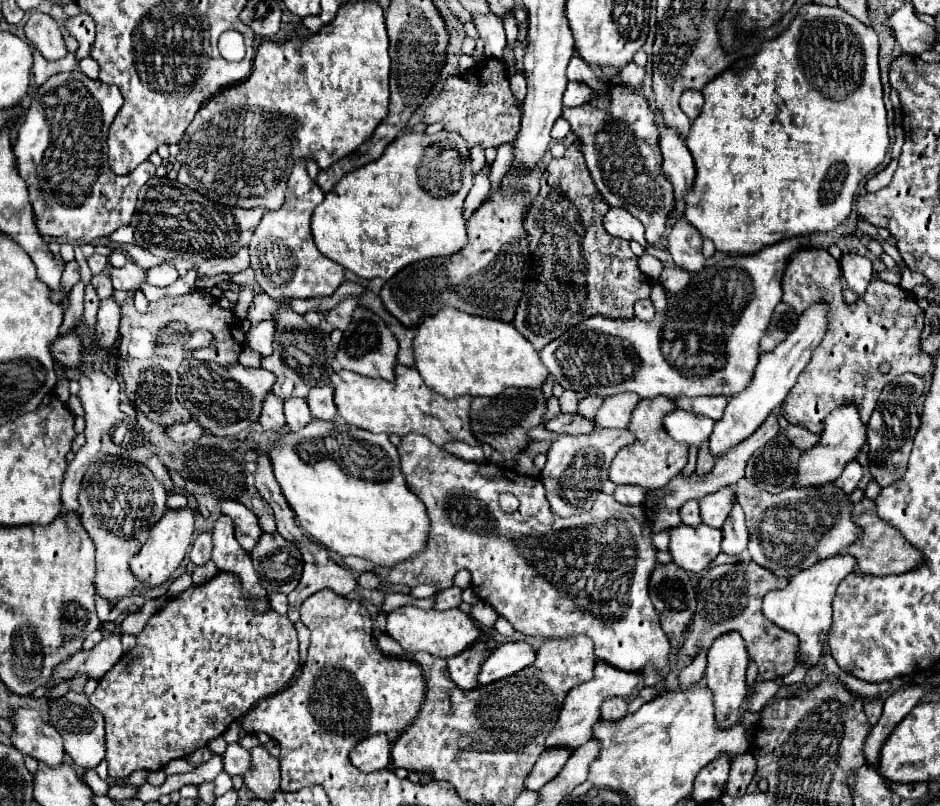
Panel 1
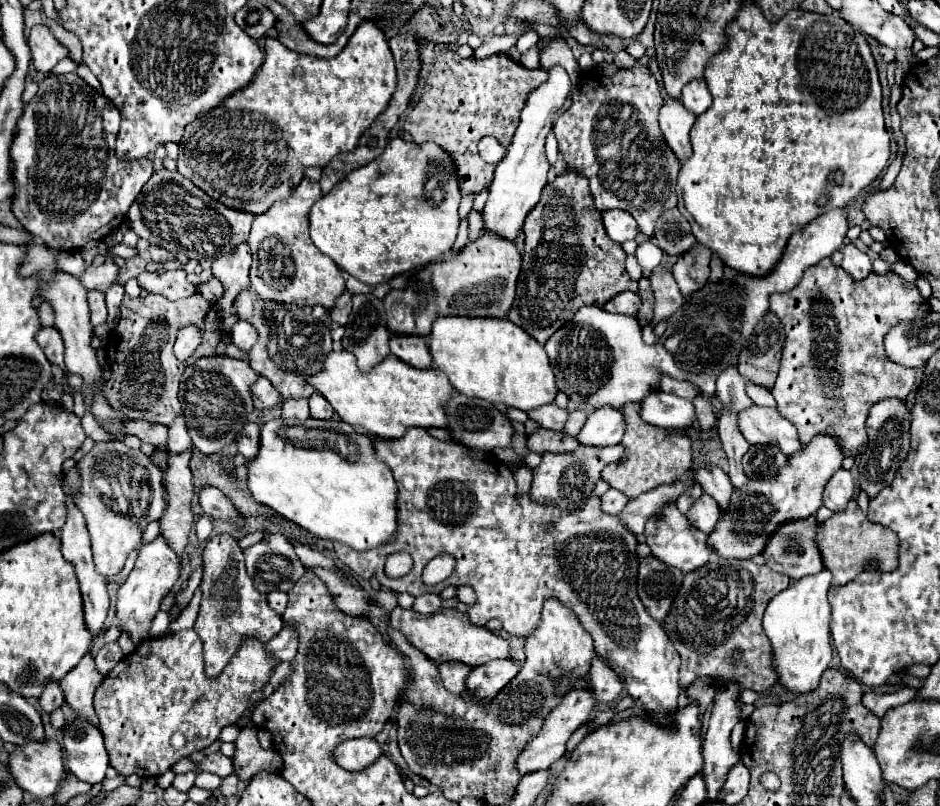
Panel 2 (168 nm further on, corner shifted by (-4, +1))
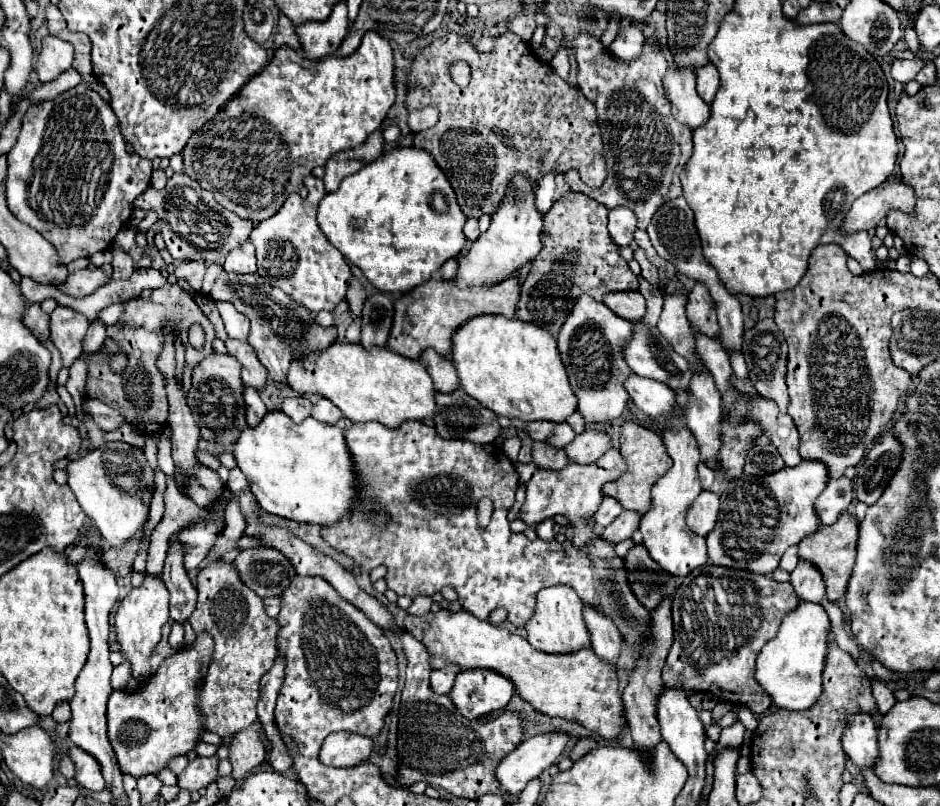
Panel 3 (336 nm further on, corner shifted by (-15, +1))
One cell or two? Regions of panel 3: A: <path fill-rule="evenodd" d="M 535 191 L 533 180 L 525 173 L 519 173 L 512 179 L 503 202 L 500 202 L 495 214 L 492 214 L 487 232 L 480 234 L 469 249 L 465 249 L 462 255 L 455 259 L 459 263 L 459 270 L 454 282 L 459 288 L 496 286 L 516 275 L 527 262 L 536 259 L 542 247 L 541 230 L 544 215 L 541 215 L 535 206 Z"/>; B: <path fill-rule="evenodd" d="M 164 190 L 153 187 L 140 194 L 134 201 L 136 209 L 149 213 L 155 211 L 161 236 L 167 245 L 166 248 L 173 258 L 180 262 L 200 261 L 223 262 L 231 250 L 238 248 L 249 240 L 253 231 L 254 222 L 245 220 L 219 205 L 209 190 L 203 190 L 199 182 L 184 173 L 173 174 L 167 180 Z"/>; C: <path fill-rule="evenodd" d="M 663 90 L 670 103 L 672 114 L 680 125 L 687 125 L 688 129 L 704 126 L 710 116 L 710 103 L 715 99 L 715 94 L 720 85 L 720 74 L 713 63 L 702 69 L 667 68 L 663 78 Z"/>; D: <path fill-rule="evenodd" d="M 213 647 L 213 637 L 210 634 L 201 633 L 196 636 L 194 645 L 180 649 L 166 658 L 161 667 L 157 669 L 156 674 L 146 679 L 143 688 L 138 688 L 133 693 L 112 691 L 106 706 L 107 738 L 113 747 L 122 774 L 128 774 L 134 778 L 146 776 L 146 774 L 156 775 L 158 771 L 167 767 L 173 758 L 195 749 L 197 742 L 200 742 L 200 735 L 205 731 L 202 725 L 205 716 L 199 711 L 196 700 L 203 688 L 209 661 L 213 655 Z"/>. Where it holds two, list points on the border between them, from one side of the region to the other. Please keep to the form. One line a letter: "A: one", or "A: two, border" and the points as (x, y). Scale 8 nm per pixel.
A: one
B: one
C: two, border (696, 69), (696, 92), (709, 105)
D: one

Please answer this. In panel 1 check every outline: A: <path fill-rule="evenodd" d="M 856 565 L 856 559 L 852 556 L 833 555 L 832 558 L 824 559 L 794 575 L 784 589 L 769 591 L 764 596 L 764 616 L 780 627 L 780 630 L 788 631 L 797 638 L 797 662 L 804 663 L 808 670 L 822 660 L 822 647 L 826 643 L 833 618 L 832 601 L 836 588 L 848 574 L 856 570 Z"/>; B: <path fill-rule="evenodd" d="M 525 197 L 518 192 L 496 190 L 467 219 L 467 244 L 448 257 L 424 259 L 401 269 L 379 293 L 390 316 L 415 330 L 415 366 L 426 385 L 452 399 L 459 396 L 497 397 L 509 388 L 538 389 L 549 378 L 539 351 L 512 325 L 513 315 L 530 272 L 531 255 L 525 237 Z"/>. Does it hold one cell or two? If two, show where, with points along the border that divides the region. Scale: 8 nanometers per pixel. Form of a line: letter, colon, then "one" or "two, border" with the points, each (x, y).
A: one
B: two, border (511, 322), (467, 314), (445, 305), (433, 314), (426, 316), (418, 324), (416, 330)

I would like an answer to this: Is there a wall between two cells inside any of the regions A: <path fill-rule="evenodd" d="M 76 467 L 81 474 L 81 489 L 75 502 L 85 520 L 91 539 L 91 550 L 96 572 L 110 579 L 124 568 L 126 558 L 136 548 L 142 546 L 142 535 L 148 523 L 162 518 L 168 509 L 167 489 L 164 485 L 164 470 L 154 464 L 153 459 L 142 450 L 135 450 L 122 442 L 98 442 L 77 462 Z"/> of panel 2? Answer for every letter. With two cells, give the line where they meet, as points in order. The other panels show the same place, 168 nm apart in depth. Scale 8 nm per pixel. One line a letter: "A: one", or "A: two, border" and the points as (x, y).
A: one

